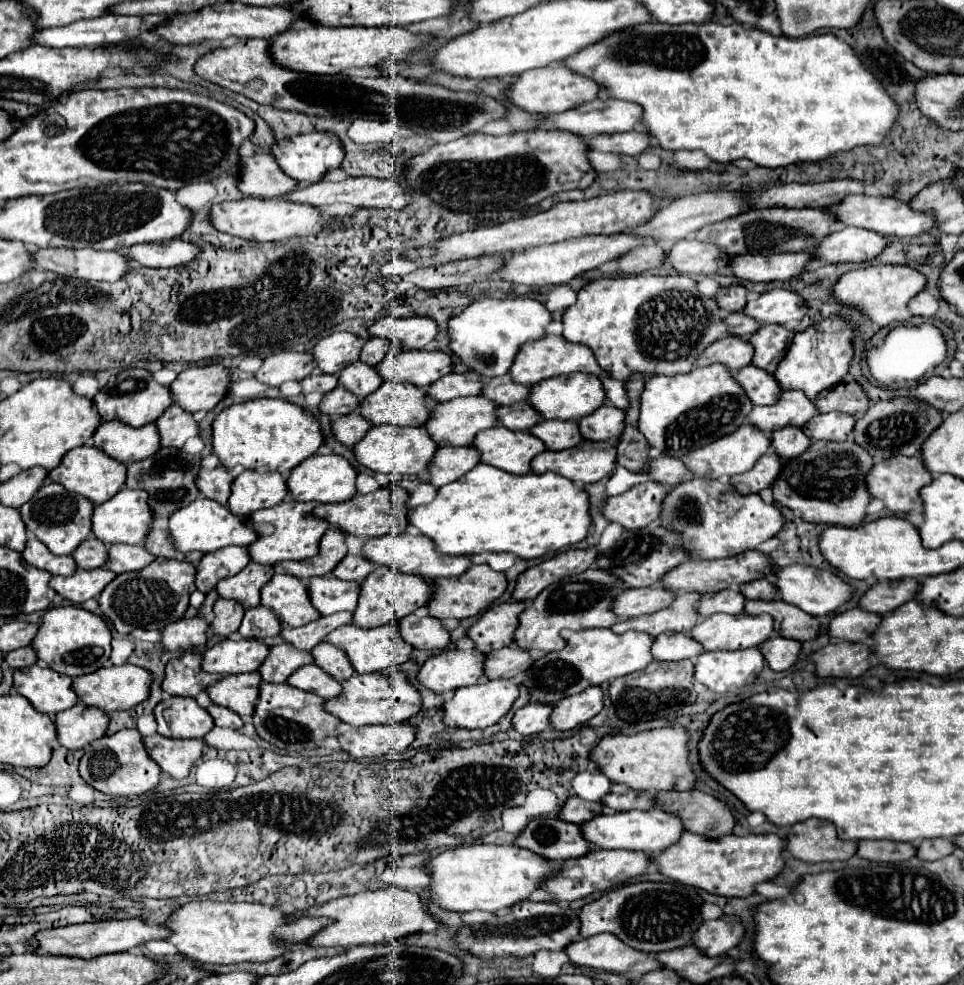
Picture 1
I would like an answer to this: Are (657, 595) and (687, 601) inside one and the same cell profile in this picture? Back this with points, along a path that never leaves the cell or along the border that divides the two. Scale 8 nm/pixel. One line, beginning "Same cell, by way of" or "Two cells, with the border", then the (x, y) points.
Two cells, with the border (621, 619), (640, 617), (663, 610), (671, 606), (672, 602), (675, 602), (678, 592)

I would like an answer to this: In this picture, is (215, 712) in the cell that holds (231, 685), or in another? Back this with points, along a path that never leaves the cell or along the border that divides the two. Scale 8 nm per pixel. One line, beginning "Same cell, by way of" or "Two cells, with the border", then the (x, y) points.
Two cells, with the border (212, 703), (230, 708), (230, 710), (239, 714), (245, 722)

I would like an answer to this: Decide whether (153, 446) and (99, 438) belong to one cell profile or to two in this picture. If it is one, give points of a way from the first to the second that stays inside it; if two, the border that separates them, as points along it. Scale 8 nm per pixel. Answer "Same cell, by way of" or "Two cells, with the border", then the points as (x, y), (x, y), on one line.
Same cell, by way of (142, 449), (118, 438)

